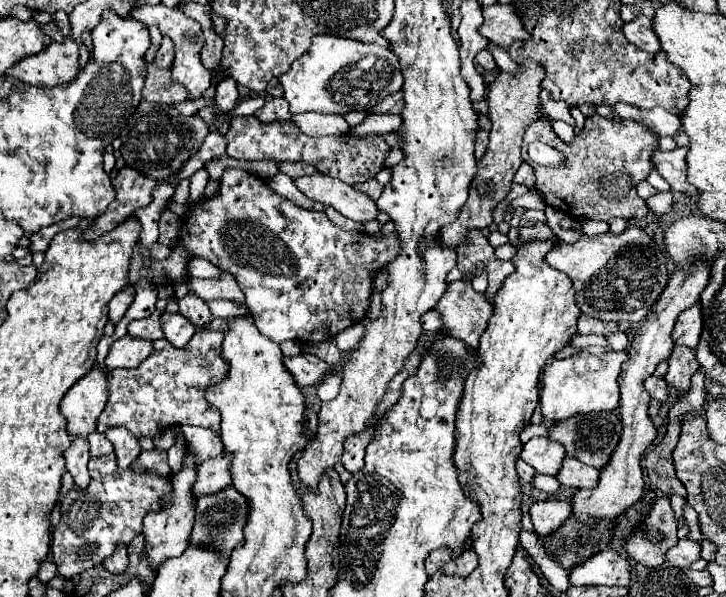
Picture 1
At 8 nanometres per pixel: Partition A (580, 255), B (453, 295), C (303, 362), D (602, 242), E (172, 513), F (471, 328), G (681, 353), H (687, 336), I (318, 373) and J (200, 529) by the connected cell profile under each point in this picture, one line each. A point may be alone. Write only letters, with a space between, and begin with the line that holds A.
A D
B F
C I
E
G
H
J

